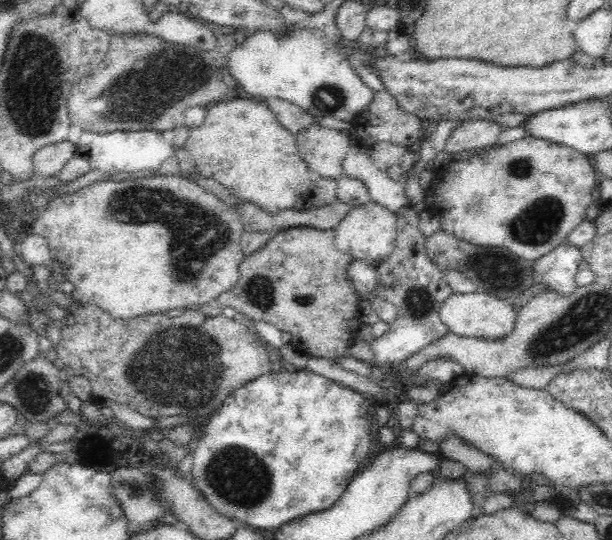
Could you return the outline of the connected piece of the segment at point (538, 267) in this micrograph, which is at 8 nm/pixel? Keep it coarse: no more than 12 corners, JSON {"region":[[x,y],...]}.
{"region":[[564,242],[534,260],[532,284],[567,297],[581,250]]}

